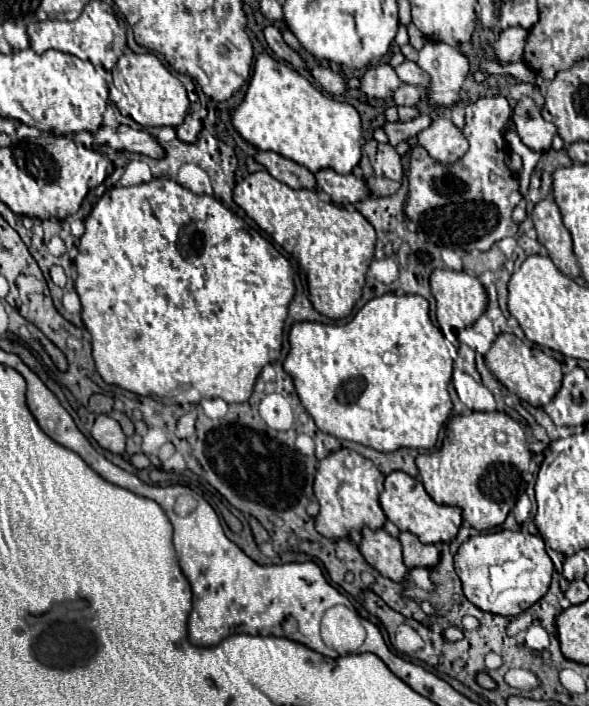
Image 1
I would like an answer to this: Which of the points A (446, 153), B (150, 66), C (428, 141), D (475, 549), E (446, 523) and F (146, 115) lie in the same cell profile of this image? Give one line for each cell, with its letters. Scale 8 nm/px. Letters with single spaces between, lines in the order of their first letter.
A C
B F
D
E

